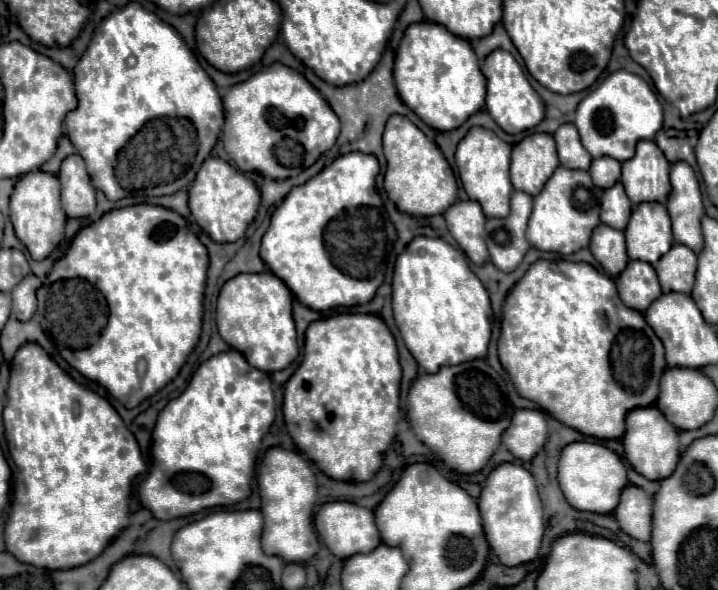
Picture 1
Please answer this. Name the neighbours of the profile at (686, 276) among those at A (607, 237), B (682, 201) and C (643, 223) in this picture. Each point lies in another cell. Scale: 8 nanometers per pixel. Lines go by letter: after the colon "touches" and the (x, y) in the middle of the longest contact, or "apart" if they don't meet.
A: apart
B: touches (687, 246)
C: touches (662, 254)

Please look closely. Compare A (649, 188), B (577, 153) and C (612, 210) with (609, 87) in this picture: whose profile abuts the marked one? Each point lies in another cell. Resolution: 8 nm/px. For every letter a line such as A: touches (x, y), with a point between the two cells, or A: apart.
A: touches (635, 148)
B: touches (580, 139)
C: apart

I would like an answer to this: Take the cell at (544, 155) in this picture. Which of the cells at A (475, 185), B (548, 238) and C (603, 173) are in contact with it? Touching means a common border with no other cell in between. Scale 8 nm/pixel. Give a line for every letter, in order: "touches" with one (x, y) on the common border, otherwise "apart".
A: touches (509, 168)
B: touches (541, 188)
C: apart

